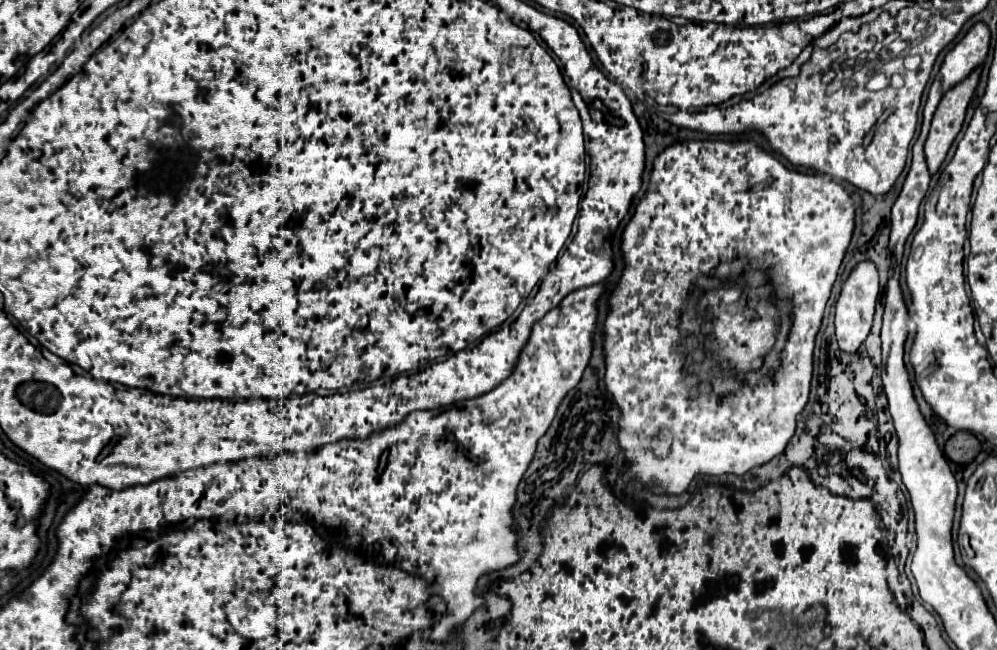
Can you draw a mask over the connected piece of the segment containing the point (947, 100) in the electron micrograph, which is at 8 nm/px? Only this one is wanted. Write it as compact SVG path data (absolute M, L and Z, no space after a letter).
M976 68L964 82L960 82L960 86L948 90L948 94L944 94L944 98L940 100L940 106L934 114L932 128L930 128L926 146L924 146L930 174L938 172L954 138L958 136L958 132L964 124L964 114L966 114L966 108L968 108L968 102L970 102L974 90L976 90L978 76L980 76L980 68Z

